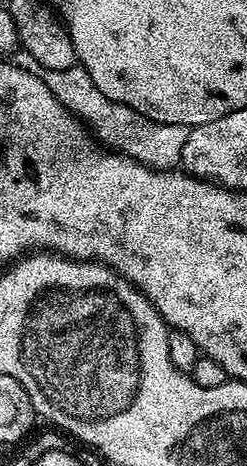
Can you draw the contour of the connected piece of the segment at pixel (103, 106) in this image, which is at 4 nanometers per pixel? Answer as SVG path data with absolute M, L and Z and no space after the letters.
M81 67L69 70L42 69L41 75L45 86L53 90L53 96L61 106L65 106L74 116L78 116L84 125L93 133L96 140L116 153L133 158L137 162L146 164L149 168L171 170L182 161L185 138L189 138L191 129L183 124L166 124L153 122L137 110L125 106L121 102L113 102L113 98L105 98L93 78Z

